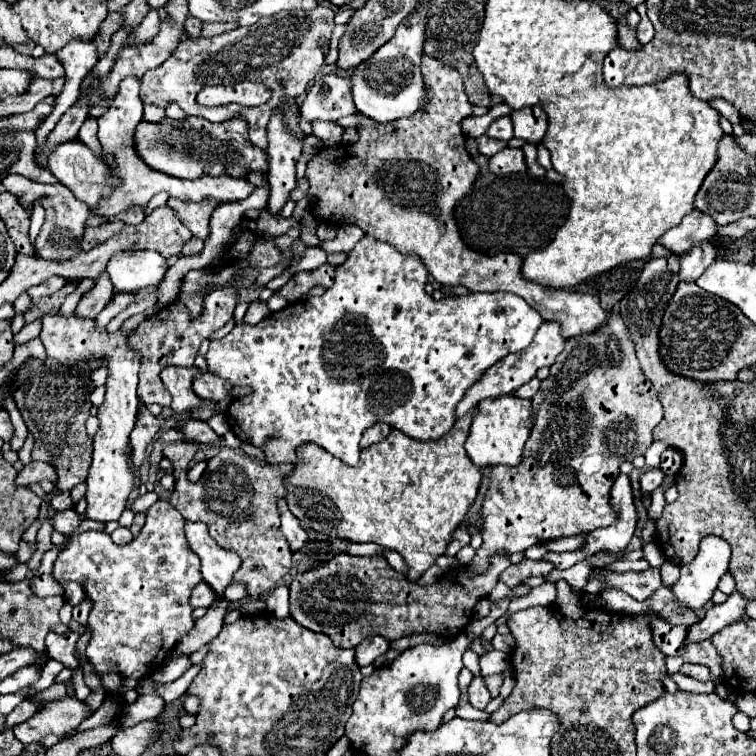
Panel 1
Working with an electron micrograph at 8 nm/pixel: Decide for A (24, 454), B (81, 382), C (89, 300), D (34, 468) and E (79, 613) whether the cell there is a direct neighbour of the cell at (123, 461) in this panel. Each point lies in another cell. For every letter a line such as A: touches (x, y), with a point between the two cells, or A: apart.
A: apart
B: touches (73, 362)
C: touches (83, 318)
D: apart
E: apart

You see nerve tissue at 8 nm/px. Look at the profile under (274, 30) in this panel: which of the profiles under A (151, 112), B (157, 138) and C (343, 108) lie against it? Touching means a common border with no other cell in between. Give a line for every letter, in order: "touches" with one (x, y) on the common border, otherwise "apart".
A: touches (154, 104)
B: touches (228, 118)
C: touches (309, 85)

